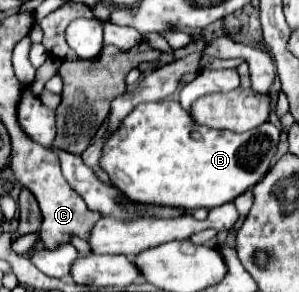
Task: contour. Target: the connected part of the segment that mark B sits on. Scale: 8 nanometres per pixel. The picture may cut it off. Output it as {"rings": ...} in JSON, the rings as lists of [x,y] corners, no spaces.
{"rings":[[[169,98],[151,104],[139,104],[119,126],[119,130],[103,146],[103,170],[113,184],[135,202],[157,206],[179,206],[185,210],[217,208],[233,202],[243,192],[251,190],[269,170],[271,160],[281,140],[279,128],[271,122],[247,132],[219,132],[197,124],[189,112],[183,112],[179,100]]]}

